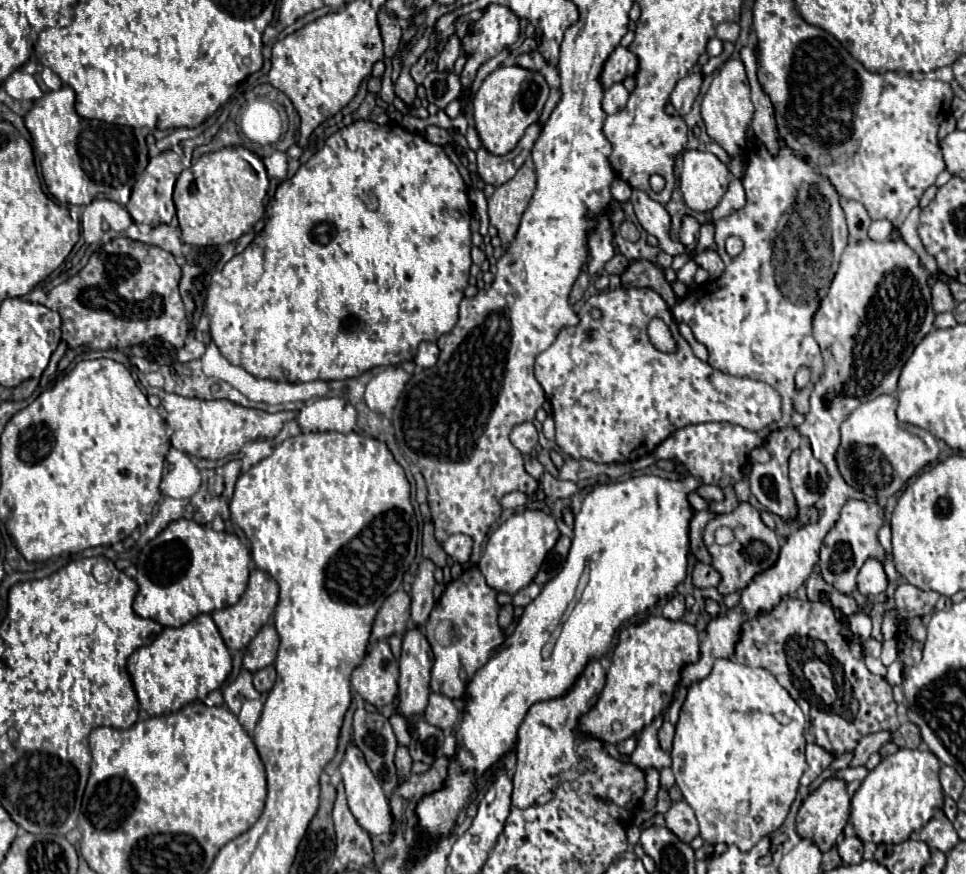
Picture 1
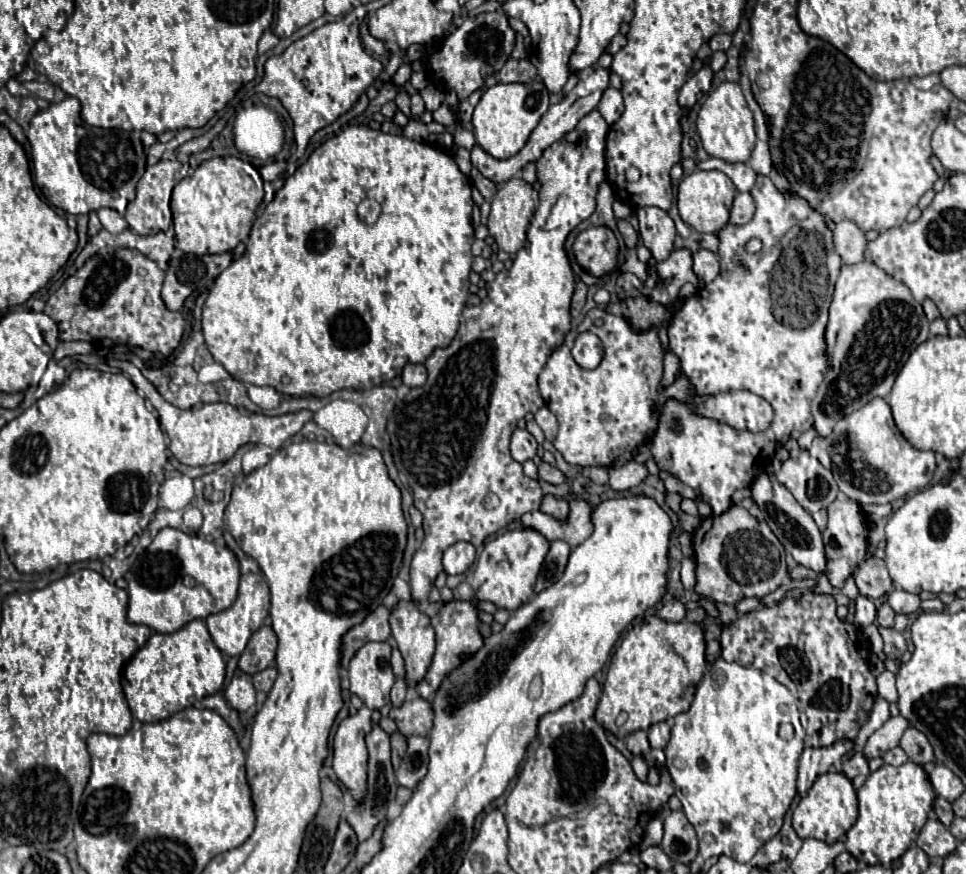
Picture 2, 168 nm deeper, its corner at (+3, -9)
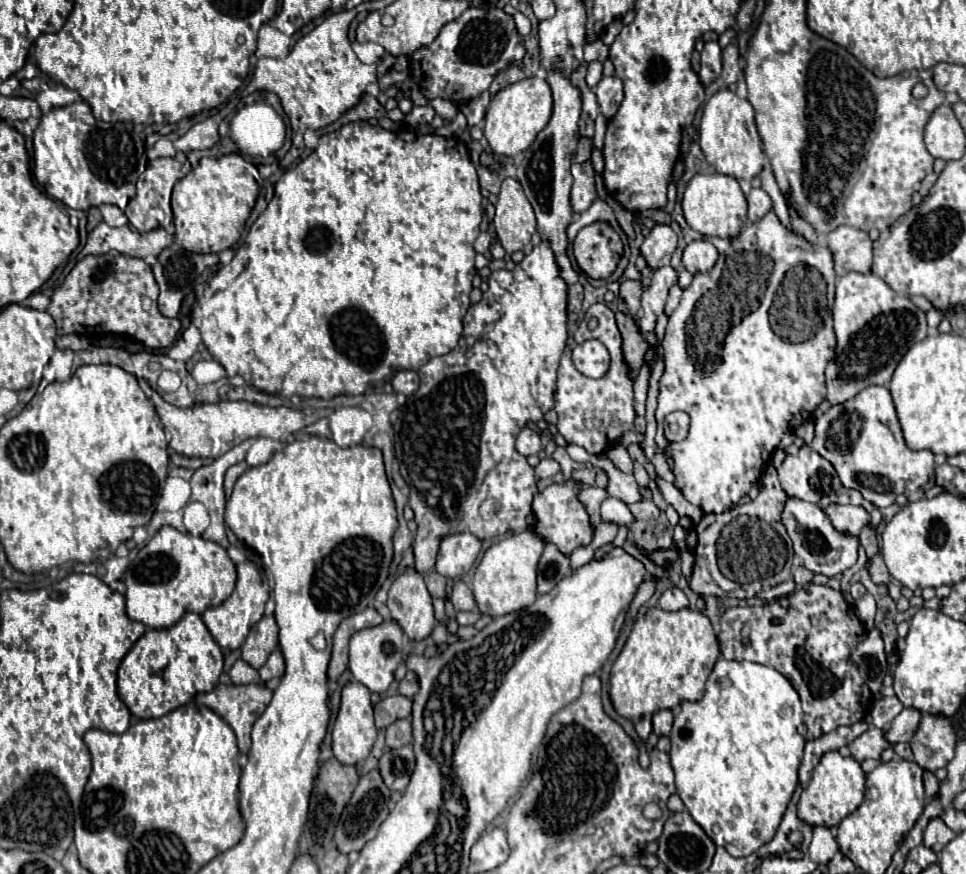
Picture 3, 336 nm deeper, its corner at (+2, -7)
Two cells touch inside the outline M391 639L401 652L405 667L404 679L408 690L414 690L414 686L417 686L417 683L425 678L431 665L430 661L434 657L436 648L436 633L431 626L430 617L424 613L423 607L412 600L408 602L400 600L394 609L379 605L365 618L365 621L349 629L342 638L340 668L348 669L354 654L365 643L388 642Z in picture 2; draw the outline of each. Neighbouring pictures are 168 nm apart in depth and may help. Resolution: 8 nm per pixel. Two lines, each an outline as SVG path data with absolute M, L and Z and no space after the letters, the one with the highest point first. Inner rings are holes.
M400 600L398 605L392 609L390 616L390 629L392 632L392 641L398 646L401 652L405 667L404 679L406 680L408 690L414 690L414 686L425 678L427 670L430 667L435 648L436 633L431 626L430 617L423 611L421 605L410 600L405 602Z
M379 605L357 626L342 638L340 668L348 669L357 650L367 642L388 642L392 639L390 616L392 609Z

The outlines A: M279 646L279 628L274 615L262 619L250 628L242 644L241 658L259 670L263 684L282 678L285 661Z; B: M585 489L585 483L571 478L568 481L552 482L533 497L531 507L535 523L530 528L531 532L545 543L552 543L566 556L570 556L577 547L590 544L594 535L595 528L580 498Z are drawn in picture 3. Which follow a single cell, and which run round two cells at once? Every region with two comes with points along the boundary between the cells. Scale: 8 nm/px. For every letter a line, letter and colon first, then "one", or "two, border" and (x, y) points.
A: two, border (277, 648), (267, 657), (259, 670)
B: one

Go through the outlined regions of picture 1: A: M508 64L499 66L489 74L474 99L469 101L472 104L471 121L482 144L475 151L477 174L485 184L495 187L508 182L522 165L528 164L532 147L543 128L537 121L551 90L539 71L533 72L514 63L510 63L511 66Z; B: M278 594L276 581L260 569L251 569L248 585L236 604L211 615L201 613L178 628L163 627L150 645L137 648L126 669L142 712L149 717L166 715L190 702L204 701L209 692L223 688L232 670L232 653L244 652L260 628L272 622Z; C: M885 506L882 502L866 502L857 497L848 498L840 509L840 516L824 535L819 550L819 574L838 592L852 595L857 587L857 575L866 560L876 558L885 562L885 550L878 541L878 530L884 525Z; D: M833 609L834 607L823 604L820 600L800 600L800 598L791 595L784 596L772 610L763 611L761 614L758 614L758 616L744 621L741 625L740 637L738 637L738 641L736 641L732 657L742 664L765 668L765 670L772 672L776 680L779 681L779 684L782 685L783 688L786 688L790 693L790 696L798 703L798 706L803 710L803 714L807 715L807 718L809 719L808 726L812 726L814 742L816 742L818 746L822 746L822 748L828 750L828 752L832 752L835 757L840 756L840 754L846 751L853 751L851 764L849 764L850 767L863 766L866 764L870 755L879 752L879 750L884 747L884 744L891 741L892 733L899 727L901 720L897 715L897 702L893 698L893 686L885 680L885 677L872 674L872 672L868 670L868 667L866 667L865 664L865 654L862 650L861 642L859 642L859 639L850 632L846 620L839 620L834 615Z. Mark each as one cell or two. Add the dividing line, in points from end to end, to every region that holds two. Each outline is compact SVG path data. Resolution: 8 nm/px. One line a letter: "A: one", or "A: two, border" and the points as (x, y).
A: two, border (536, 122), (524, 131), (517, 143), (505, 154), (492, 153), (482, 145)
B: two, border (211, 615), (211, 619), (223, 642), (233, 652)
C: one
D: two, border (891, 733), (887, 729), (868, 733), (855, 745), (853, 751)

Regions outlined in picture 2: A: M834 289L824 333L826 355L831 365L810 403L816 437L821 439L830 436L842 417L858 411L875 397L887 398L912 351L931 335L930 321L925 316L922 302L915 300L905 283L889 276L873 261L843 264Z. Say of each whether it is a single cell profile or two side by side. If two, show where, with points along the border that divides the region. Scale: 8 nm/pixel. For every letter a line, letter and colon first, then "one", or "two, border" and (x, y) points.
A: one

